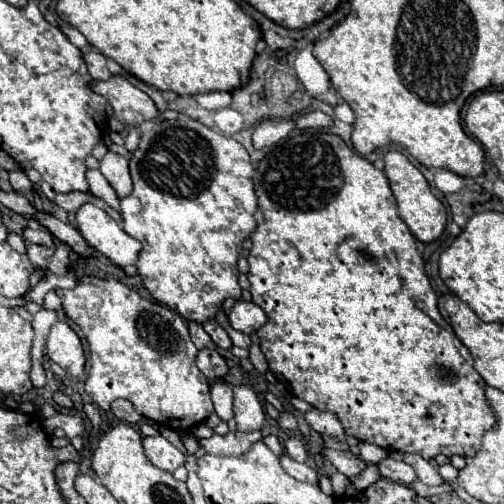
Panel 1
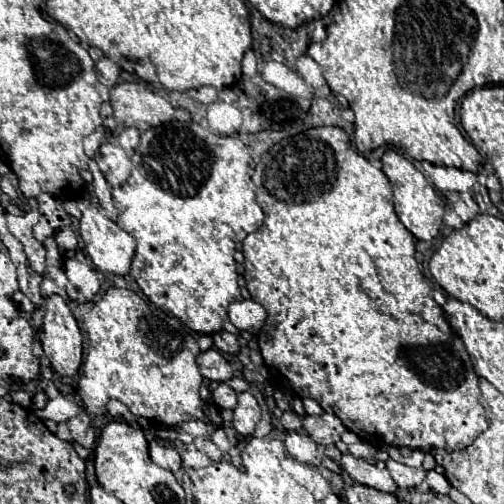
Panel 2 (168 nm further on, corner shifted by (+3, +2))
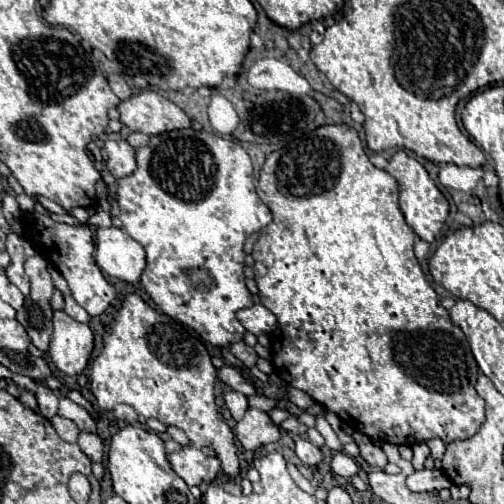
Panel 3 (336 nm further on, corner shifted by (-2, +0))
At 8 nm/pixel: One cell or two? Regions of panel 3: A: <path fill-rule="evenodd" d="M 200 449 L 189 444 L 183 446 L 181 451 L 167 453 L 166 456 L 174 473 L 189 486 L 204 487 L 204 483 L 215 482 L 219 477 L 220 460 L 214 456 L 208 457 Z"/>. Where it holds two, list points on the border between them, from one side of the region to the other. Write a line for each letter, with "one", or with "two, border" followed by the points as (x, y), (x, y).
A: one

